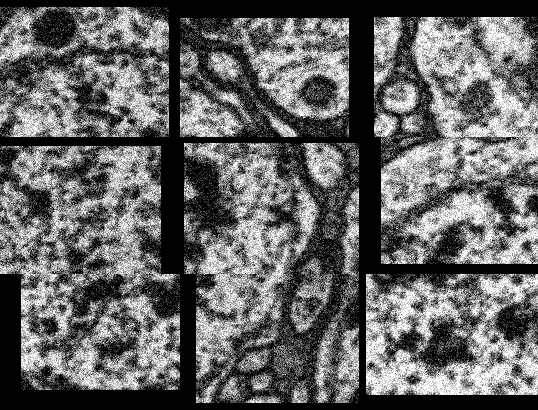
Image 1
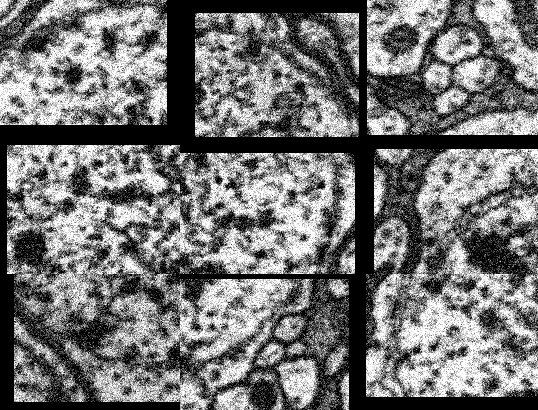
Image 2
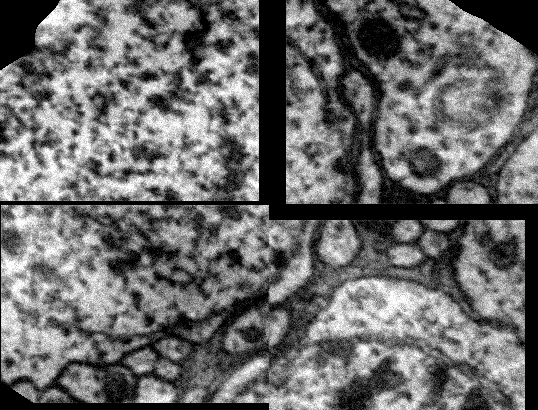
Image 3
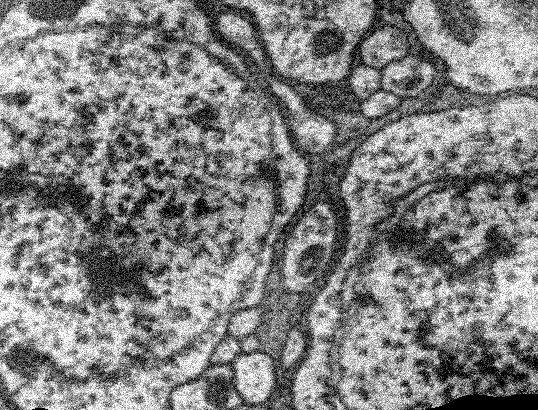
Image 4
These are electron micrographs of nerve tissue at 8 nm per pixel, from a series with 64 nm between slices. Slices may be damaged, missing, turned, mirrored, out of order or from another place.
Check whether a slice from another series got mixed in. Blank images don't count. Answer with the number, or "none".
none

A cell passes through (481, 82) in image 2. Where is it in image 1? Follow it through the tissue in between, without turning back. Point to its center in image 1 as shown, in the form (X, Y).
(415, 124)

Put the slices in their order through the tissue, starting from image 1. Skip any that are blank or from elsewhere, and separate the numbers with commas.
1, 3, 2, 4

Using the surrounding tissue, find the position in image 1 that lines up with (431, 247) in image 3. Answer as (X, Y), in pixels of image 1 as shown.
(415, 129)

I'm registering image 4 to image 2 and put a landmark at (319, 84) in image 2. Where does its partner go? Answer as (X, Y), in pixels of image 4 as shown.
(238, 75)

